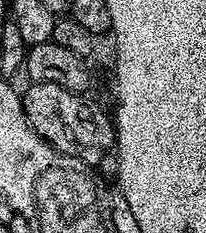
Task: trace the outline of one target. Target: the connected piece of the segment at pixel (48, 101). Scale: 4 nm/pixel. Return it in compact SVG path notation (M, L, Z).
M30 83L22 93L22 106L28 123L55 149L70 157L79 156L87 165L98 167L102 156L116 145L116 126L111 114L85 101L85 96L56 87L54 83Z

